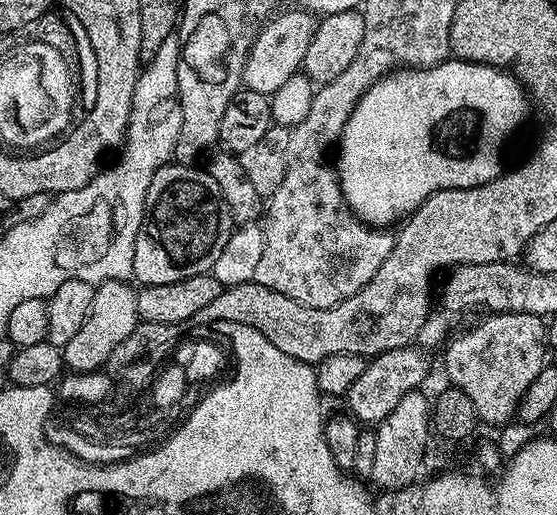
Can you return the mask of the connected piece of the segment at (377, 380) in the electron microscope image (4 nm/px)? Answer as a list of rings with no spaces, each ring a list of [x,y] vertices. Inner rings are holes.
[[[405,345],[399,349],[386,351],[367,360],[364,372],[356,383],[346,392],[344,404],[347,405],[349,416],[366,427],[376,427],[392,411],[396,411],[396,403],[404,399],[404,395],[415,392],[418,385],[430,373],[430,361],[422,353],[421,348]]]

